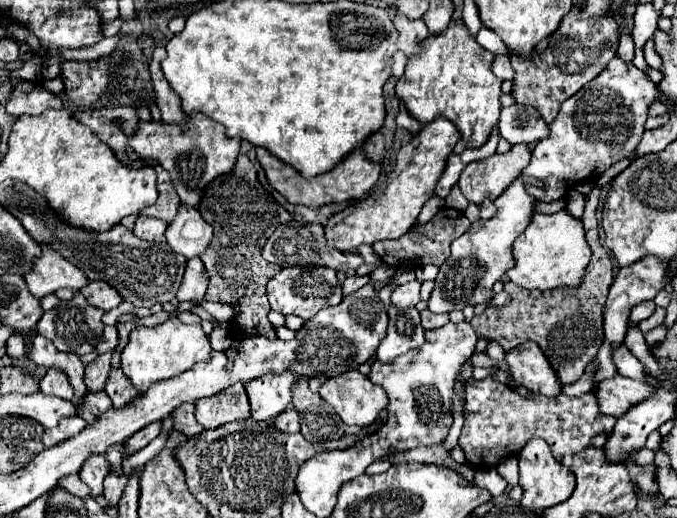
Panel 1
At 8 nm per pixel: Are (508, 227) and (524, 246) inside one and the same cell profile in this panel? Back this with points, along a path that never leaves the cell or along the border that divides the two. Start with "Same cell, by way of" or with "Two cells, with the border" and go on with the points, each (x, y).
Two cells, with the border (506, 276), (507, 271), (512, 269), (512, 266), (515, 266), (512, 254), (514, 242), (522, 236), (525, 229), (529, 226), (532, 214)

